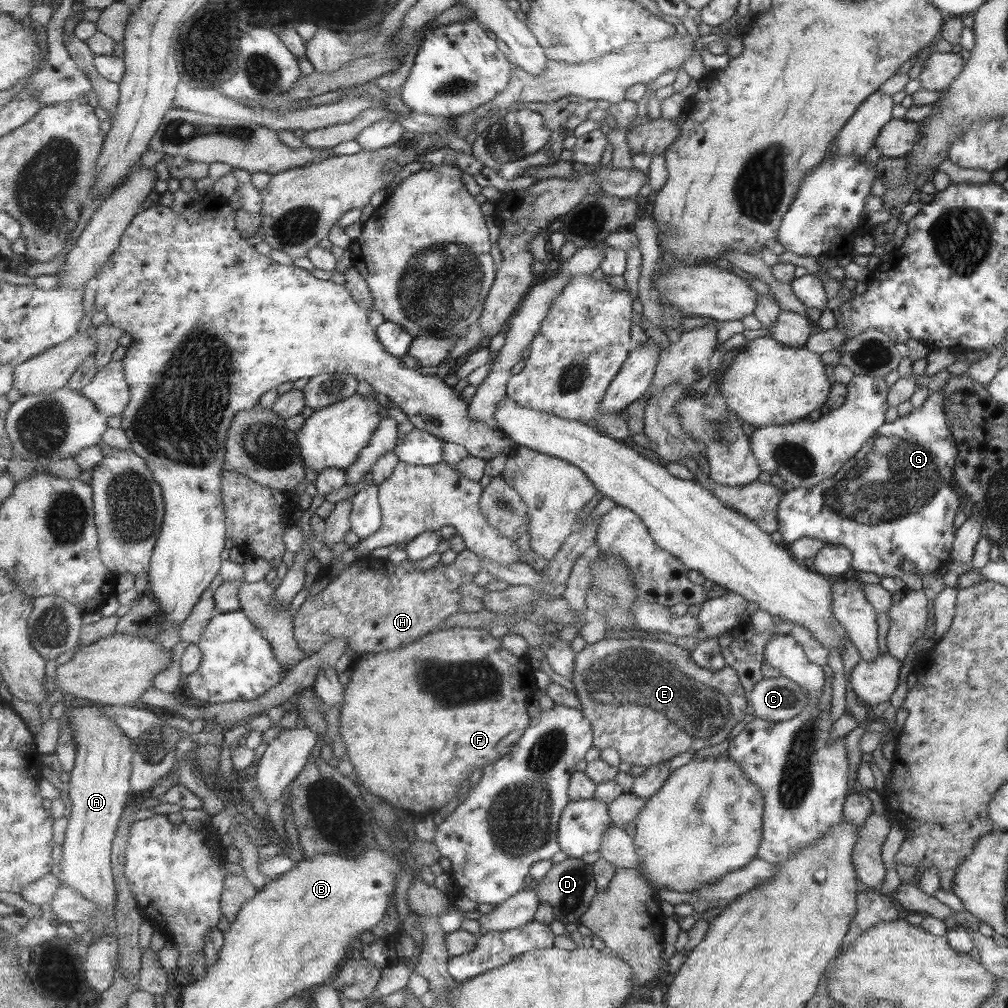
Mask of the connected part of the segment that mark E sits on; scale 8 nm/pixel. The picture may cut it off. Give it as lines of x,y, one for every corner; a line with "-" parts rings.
607,636
596,643
587,645
576,656
576,665
571,681
576,689
576,696
581,701
582,711
593,724
594,747
601,751
607,750
607,748
618,751
620,759
630,766
649,768
661,765
665,761
671,761
675,756
683,754
683,752
695,752
701,750
701,748
715,746
719,742
723,742
729,736
729,730
747,716
743,688
734,668
727,665
723,665
723,668
716,671
701,668
698,664
695,664
689,651
675,644
667,644
666,641
657,641
657,639
642,639
641,637
619,639
616,636

